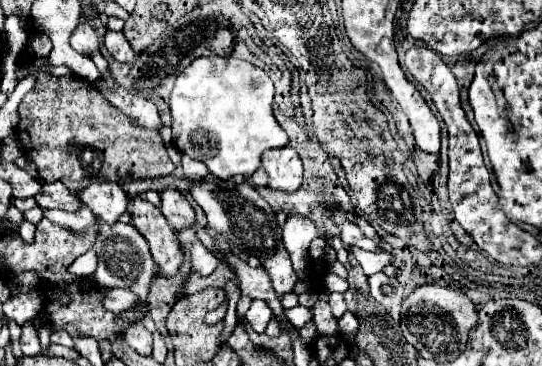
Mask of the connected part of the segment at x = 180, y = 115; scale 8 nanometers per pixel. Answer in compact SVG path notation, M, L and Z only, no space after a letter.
M197 57L177 77L171 91L173 143L175 147L207 165L209 173L219 179L235 175L251 177L261 165L261 153L289 143L283 127L277 123L273 109L273 81L249 61L237 57Z

